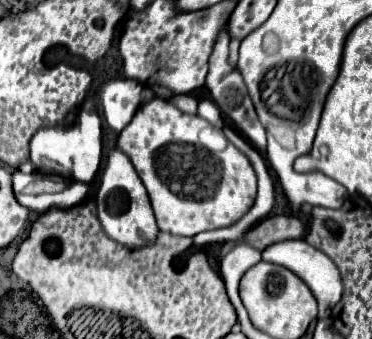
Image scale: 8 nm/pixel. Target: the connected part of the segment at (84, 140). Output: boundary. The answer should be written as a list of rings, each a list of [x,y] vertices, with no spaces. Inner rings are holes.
[[[81,112],[81,122],[73,124],[73,128],[41,128],[31,140],[31,158],[29,162],[21,164],[21,172],[35,172],[41,168],[41,158],[49,158],[57,162],[73,180],[91,182],[101,164],[101,118],[91,112]]]

